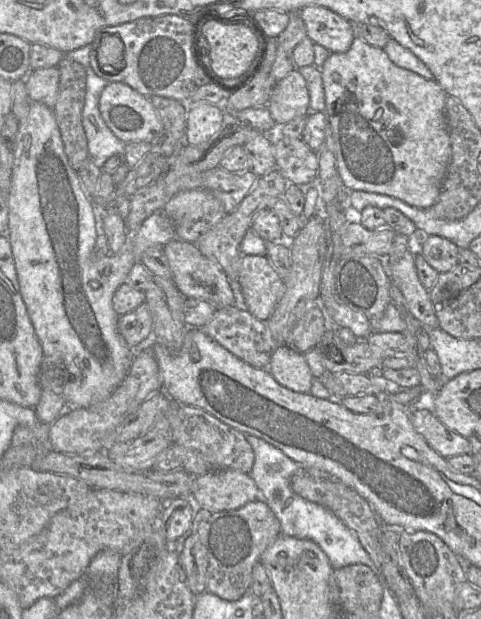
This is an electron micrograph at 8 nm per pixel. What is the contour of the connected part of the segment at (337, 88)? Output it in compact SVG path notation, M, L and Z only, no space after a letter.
M359 37L344 53L331 53L321 67L325 113L335 144L337 172L348 191L385 194L419 209L433 206L451 159L446 118L447 93L436 82L397 66L379 47Z

